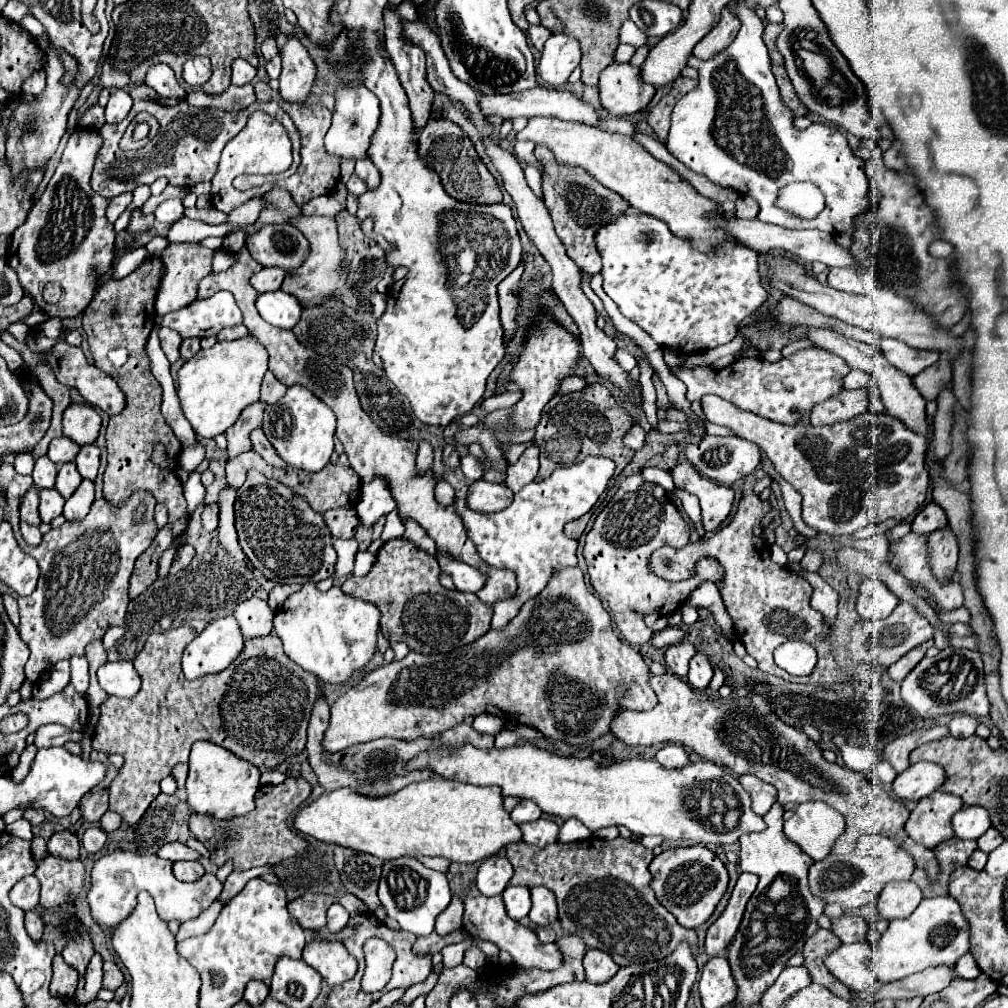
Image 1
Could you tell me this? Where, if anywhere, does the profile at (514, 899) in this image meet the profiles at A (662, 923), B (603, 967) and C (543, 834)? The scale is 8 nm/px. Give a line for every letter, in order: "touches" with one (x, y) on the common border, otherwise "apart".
A: touches (520, 885)
B: apart
C: apart

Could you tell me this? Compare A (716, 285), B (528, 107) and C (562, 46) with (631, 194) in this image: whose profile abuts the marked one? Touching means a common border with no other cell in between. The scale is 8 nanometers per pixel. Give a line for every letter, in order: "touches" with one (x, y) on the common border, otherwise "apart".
A: touches (678, 234)
B: touches (564, 119)
C: apart

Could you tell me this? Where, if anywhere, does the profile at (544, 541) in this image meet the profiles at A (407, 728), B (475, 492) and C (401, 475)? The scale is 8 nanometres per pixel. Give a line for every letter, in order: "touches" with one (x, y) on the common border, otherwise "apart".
A: touches (532, 598)
B: touches (488, 512)
C: touches (484, 560)

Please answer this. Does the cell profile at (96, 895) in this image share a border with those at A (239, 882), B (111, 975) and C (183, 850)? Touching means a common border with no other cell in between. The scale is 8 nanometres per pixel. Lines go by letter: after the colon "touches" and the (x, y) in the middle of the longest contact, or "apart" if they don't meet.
A: touches (220, 892)
B: apart
C: touches (164, 858)

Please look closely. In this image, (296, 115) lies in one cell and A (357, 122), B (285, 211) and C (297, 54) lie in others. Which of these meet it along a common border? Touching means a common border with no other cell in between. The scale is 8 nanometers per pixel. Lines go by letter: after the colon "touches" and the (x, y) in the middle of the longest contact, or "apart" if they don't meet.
A: touches (324, 144)
B: touches (289, 194)
C: touches (287, 101)

